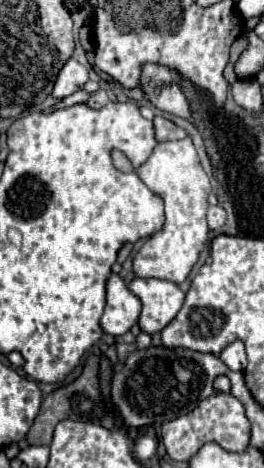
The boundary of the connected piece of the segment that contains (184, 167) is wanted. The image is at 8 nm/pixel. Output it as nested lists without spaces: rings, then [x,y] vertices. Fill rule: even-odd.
[[[189,137],[181,141],[157,143],[149,159],[137,169],[139,179],[163,199],[165,203],[165,225],[161,231],[153,233],[143,247],[133,257],[133,273],[137,277],[155,277],[173,283],[183,283],[199,259],[199,253],[207,241],[207,195],[211,193],[211,183],[201,169],[197,151]]]

